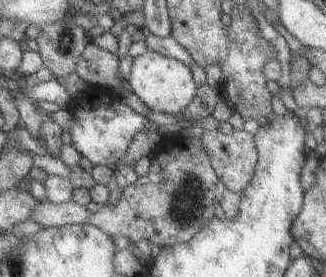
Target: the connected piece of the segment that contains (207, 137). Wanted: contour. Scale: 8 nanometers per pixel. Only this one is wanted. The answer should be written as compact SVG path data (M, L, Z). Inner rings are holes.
M206 128L200 137L201 145L226 189L240 194L255 175L258 151L254 135L243 128L231 131L229 135Z

